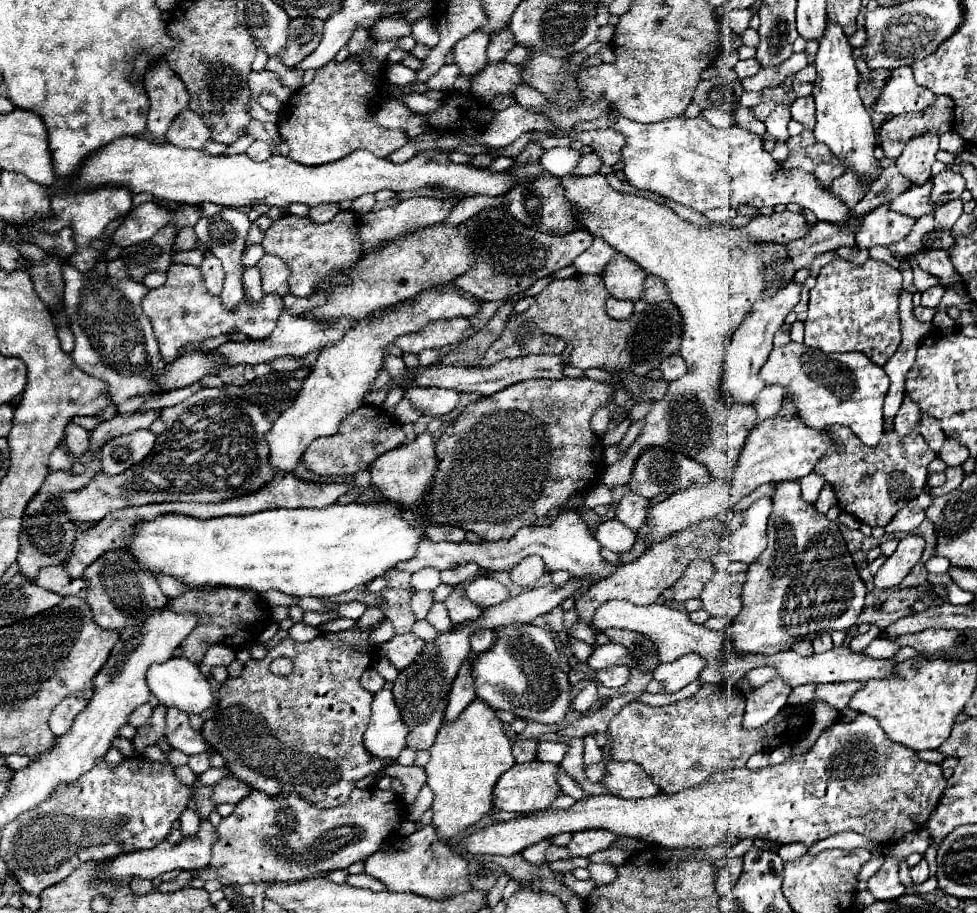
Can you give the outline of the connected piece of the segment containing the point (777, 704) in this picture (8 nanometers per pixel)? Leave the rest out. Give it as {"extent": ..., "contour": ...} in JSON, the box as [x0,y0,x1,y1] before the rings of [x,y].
{"extent":[743,676,791,730],"contour":[[[775,676],[761,688],[755,688],[747,696],[747,710],[743,716],[743,726],[747,730],[765,726],[781,708],[787,706],[789,692],[791,692],[791,686],[781,676]]]}

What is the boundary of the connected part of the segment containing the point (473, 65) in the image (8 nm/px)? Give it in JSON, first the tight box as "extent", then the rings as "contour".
{"extent":[453,30,489,78],"contour":[[[477,30],[461,38],[453,46],[455,64],[459,66],[461,76],[471,78],[475,72],[481,72],[487,66],[487,44],[489,44],[489,36]]]}

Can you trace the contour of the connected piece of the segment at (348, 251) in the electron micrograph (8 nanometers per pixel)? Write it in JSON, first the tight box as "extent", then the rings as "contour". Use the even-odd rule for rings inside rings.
{"extent":[261,210,361,296],"contour":[[[341,210],[333,220],[325,222],[325,224],[315,224],[309,218],[297,218],[293,214],[287,214],[285,218],[273,222],[269,230],[265,230],[265,238],[263,238],[261,246],[263,246],[265,254],[273,254],[273,256],[283,258],[285,264],[293,270],[293,274],[289,278],[291,294],[295,294],[295,296],[311,296],[319,288],[319,284],[323,284],[325,280],[329,280],[333,276],[333,272],[343,270],[343,268],[351,266],[353,262],[357,262],[357,258],[361,254],[361,250],[359,250],[361,248],[361,240],[359,240],[359,220],[349,210]]]}

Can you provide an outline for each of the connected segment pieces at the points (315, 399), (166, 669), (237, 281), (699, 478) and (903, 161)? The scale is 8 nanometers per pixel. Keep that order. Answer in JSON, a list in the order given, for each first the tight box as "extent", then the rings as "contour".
[{"extent":[267,290,479,472],"contour":[[[423,290],[419,292],[413,304],[407,304],[405,308],[391,306],[389,314],[381,320],[371,322],[359,322],[355,328],[351,328],[339,344],[325,348],[305,378],[305,384],[295,400],[295,404],[285,410],[279,420],[273,424],[271,432],[267,432],[267,444],[271,448],[271,466],[291,472],[297,466],[297,460],[303,456],[307,446],[321,436],[331,436],[335,430],[339,430],[341,422],[347,414],[355,412],[365,402],[365,394],[369,392],[371,384],[375,382],[379,370],[383,370],[383,360],[387,356],[387,348],[393,346],[397,336],[403,334],[415,334],[421,332],[429,322],[437,320],[451,320],[451,318],[473,318],[479,312],[479,304],[473,304],[467,298],[461,298],[455,290]]]},{"extent":[147,658,213,714],"contour":[[[171,658],[165,664],[153,664],[147,670],[147,684],[151,694],[163,704],[163,706],[175,706],[185,714],[201,714],[205,710],[211,708],[213,704],[213,694],[211,694],[211,686],[207,682],[207,678],[201,674],[199,666],[195,666],[193,662],[185,660],[185,658]]]},{"extent":[195,208,249,310],"contour":[[[223,208],[217,216],[213,218],[201,218],[195,224],[195,234],[197,238],[209,248],[209,252],[213,252],[221,262],[223,262],[223,270],[225,270],[225,286],[219,294],[223,306],[227,310],[235,310],[237,304],[243,302],[243,284],[241,284],[241,274],[243,274],[243,264],[241,264],[241,252],[245,250],[245,238],[249,232],[249,218],[243,210],[239,208]]]},{"extent":[629,448,709,498],"contour":[[[649,448],[647,452],[643,452],[643,456],[639,456],[635,468],[633,468],[633,476],[629,482],[629,488],[635,494],[641,494],[645,498],[653,498],[657,494],[675,494],[675,490],[683,490],[689,484],[707,484],[709,482],[709,472],[703,464],[697,464],[695,460],[681,456],[681,454],[673,454],[665,448]]]},{"extent":[897,132,939,184],"contour":[[[925,132],[913,136],[905,146],[903,154],[897,158],[897,166],[913,184],[921,184],[931,178],[931,166],[935,162],[935,154],[939,152],[939,134]]]}]

